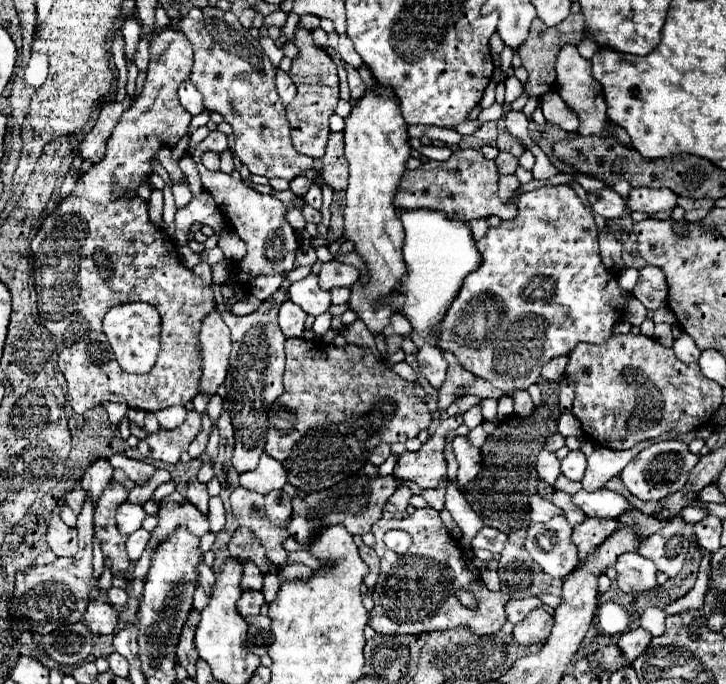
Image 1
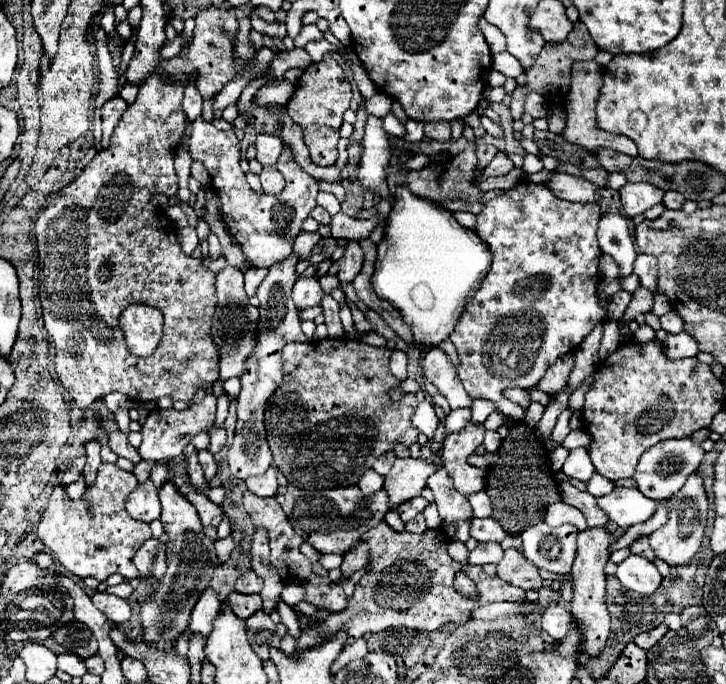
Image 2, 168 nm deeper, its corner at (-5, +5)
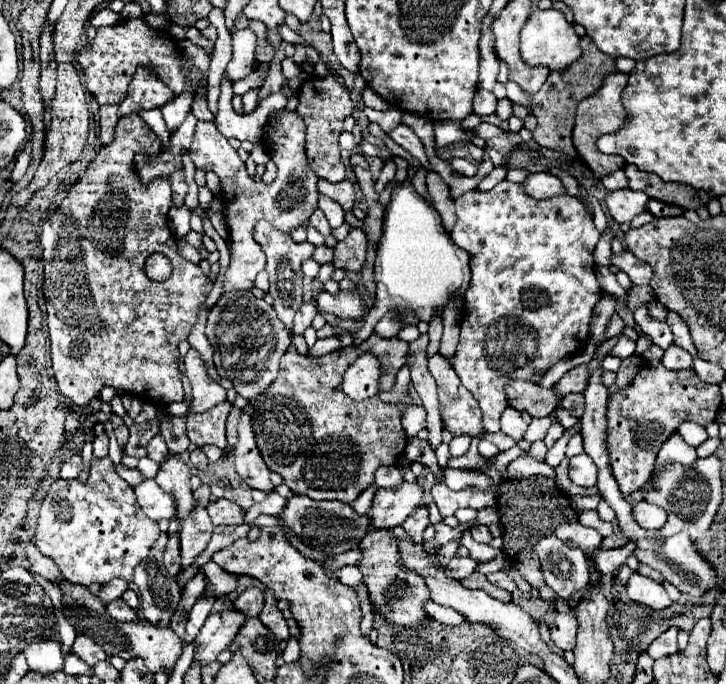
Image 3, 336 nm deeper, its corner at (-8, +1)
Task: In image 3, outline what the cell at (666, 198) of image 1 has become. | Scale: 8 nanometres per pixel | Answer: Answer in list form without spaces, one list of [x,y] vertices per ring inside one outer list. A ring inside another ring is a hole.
[[[622,188],[622,190],[614,190],[608,192],[606,196],[606,206],[608,206],[608,214],[618,222],[632,222],[638,214],[646,212],[648,206],[646,194],[642,194],[640,190],[630,190],[630,188]]]

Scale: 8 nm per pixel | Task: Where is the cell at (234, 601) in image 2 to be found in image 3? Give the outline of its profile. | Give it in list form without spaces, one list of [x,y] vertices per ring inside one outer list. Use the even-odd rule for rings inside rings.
[[[224,610],[218,614],[210,614],[196,636],[198,650],[194,654],[194,660],[202,664],[214,662],[216,656],[232,644],[244,620],[246,620],[246,614],[238,610]]]

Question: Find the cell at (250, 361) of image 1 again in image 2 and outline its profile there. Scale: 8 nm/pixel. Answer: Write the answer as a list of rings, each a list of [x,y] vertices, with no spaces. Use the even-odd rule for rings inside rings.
[[[291,252],[283,262],[277,262],[269,268],[269,274],[263,278],[261,286],[257,288],[257,298],[261,302],[261,320],[259,320],[259,342],[255,356],[247,360],[247,370],[241,378],[241,392],[237,396],[237,428],[233,444],[227,452],[229,470],[235,478],[247,480],[249,476],[259,476],[267,472],[267,468],[273,464],[271,450],[265,440],[263,430],[263,412],[267,406],[267,398],[277,390],[277,386],[283,382],[283,364],[281,364],[281,350],[287,342],[307,342],[309,338],[301,332],[301,320],[297,316],[297,308],[291,298],[293,284],[297,280],[295,266],[299,262],[299,256]]]

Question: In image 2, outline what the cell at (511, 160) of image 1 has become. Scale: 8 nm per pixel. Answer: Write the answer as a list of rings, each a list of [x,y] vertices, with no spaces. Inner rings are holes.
[[[497,152],[495,158],[491,160],[491,164],[485,168],[485,176],[503,176],[511,170],[513,170],[513,162],[507,158],[507,154]]]

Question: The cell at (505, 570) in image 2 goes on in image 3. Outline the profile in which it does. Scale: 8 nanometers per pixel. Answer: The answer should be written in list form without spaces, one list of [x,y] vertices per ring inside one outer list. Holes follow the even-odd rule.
[[[500,570],[500,572],[494,572],[494,574],[488,574],[488,580],[494,584],[494,586],[498,586],[498,588],[504,588],[504,590],[508,590],[508,592],[516,592],[518,588],[516,588],[516,582],[508,576],[508,572],[504,572],[504,570]]]

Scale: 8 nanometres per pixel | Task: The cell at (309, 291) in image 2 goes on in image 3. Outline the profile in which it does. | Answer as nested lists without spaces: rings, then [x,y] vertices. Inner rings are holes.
[[[314,300],[302,302],[300,310],[294,316],[294,334],[302,334],[312,324],[316,314],[318,314],[318,310],[316,310],[316,302]]]

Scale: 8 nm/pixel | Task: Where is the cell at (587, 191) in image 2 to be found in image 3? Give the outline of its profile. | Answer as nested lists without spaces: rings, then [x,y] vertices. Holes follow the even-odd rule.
[[[536,172],[530,174],[528,180],[522,184],[524,190],[532,196],[532,198],[552,198],[558,194],[566,194],[566,188],[562,186],[562,180],[550,172]]]

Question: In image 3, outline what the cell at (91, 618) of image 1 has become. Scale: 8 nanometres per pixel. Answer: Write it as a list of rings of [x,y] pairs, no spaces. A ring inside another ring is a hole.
[[[122,598],[106,604],[106,612],[108,612],[114,620],[118,620],[118,622],[132,622],[132,620],[136,620],[136,610],[132,610]]]

